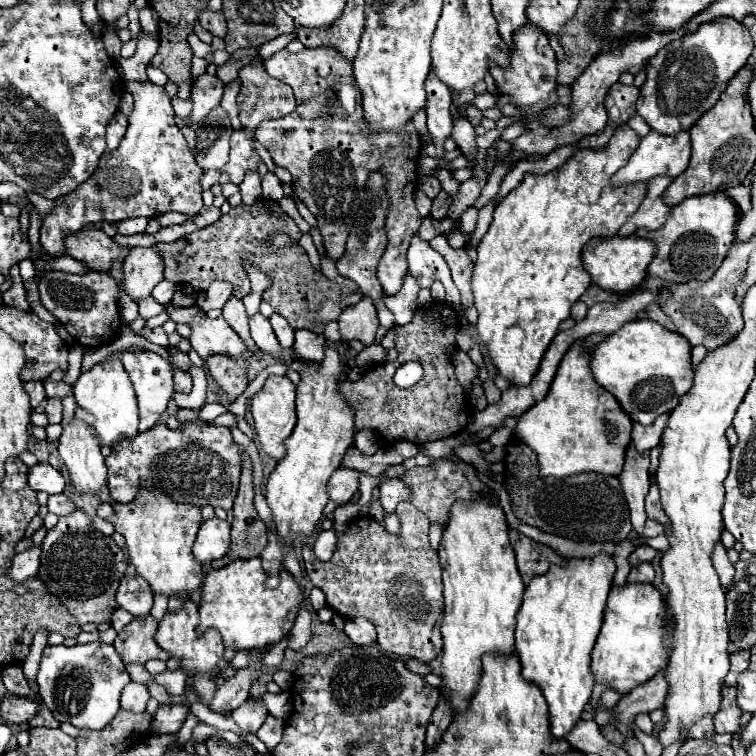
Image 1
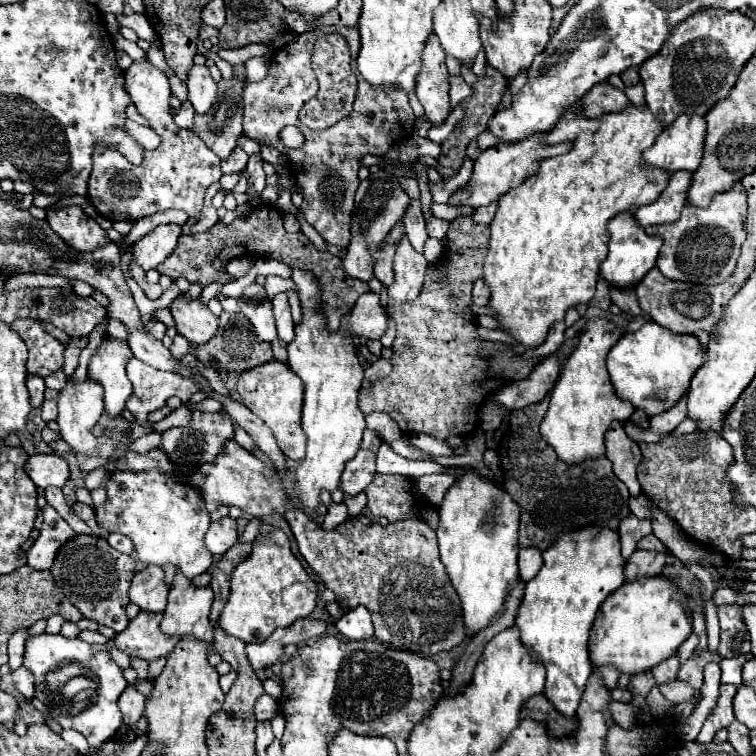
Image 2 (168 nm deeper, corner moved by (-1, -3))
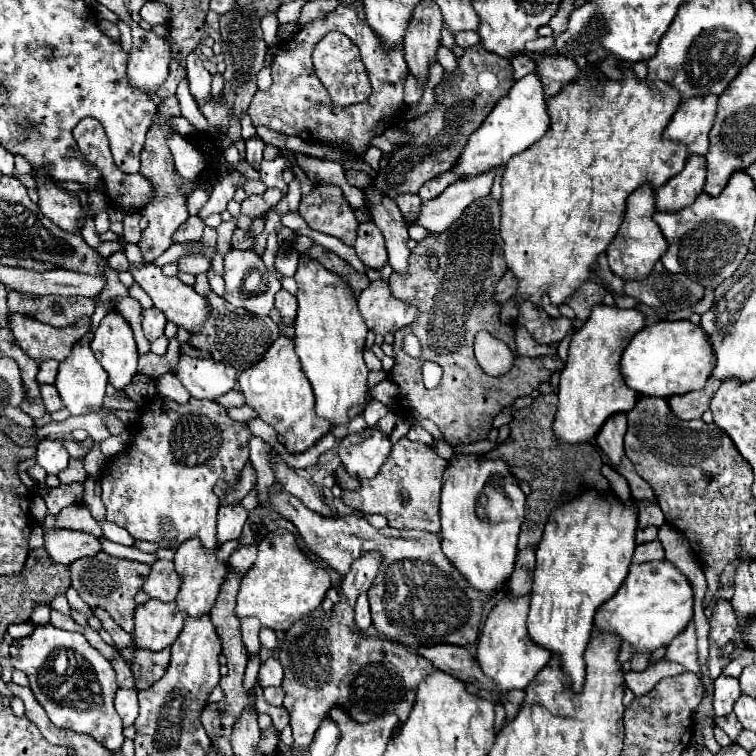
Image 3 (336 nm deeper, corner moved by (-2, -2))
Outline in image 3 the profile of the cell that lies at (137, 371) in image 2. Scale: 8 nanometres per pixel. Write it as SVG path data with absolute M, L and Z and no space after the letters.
M182 357L176 377L194 399L216 399L236 385L236 369L214 359Z

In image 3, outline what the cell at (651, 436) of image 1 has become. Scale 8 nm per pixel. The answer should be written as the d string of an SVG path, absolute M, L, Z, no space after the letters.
M714 377L706 381L706 387L700 391L690 391L686 395L674 395L668 399L672 411L680 419L700 419L702 413L710 407L710 399L714 397Z

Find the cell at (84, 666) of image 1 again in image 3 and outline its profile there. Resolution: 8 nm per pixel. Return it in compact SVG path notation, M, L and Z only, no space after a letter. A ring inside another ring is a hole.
M50 623L46 625L34 625L34 631L28 637L16 639L10 645L10 659L14 669L20 669L30 679L30 689L36 697L36 701L44 707L50 721L56 727L72 729L76 733L88 733L98 743L102 743L108 751L118 751L124 743L122 735L122 719L118 717L114 709L114 693L118 689L116 685L116 673L110 665L110 661L100 655L82 633L70 633L62 631ZM58 649L68 651L68 671L60 677L52 669L54 655L58 655ZM94 669L96 669L96 681L94 681ZM114 683L114 689L112 689Z

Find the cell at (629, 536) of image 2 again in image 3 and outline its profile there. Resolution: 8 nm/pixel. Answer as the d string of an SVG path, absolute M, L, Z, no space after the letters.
M640 501L638 503L638 525L646 527L646 525L664 525L664 515L660 511L660 507L656 505L656 501Z

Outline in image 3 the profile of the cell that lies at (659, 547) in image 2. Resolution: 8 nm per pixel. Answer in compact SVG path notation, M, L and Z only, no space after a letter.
M646 527L646 529L638 529L636 531L636 543L642 545L642 543L648 543L648 541L654 541L658 535L658 529L656 527Z

